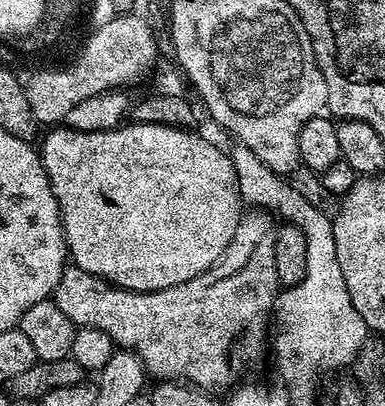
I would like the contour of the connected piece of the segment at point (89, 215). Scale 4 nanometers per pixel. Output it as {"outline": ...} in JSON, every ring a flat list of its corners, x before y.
{"outline":[[137,122,123,124,114,130,105,132,89,132,77,134,68,126,56,125,43,138,41,145,41,157,43,167,49,176,49,184,53,188,53,196,59,205,59,215,63,221,63,235,67,241,67,252,70,261,98,278,104,278,112,286,119,286,123,290,135,290,141,292,153,292,173,288,177,284,185,284,193,280,193,276,201,276,216,260,225,252,233,232,237,228,241,217,241,199,237,188,237,176,233,172,231,155,226,149,214,146,207,138,202,138,191,128,181,126,162,126,152,122]]}

